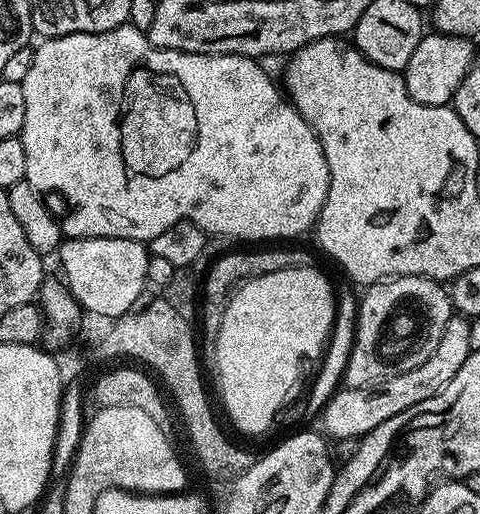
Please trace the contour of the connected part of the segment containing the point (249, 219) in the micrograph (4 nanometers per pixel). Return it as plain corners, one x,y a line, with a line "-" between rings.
128,24
116,26
113,30
108,30
102,34
68,34
62,38
46,38
33,51
33,60
31,69
27,72
27,80
23,80
21,87
23,88
23,96
27,103
27,117
23,119
23,128
20,132
21,143
27,152
27,172
25,173
25,181
42,192
53,191
61,194
68,202
68,213
65,214
61,222
61,232
66,239
70,238
134,238
137,242
148,243
155,236
159,236
159,232
163,232
163,228
171,228
171,224
179,224
180,222
193,222
199,228
203,228
206,235
222,234
225,238
250,238
251,241
257,242
253,244
261,244
264,238
293,238
296,234
301,234
304,230
312,231
314,229
317,217
321,214
321,209
325,206
327,200
327,192
329,191
329,169
327,168
327,160
323,156
323,148
319,144
317,134
307,124
307,120
303,120
301,113
296,110
293,103
279,89
275,83
269,79
269,74
264,70
262,63
256,58
248,58
247,56
239,56
238,54
184,54
178,50
168,50
167,48
159,48
150,44
146,31
137,30

